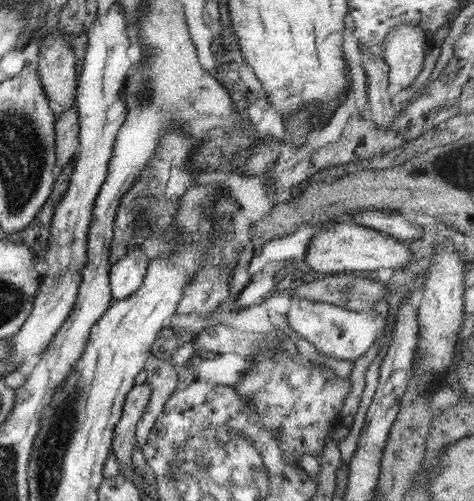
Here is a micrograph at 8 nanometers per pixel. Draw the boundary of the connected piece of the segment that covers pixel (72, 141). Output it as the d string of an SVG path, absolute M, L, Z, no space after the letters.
M77 105L71 109L57 110L54 131L56 134L56 163L63 168L76 157L79 145L79 115Z

